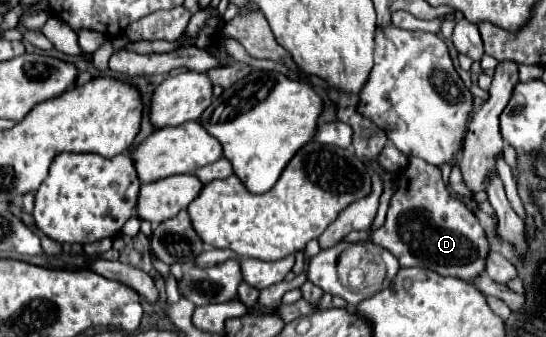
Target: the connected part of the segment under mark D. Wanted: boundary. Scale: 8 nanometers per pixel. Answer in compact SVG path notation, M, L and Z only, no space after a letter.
M409 157L409 165L403 171L403 181L399 183L399 189L391 199L385 225L377 231L371 231L371 239L373 239L373 243L391 251L397 257L401 267L427 267L439 275L459 277L463 281L475 279L477 275L483 273L485 259L489 253L489 241L487 241L487 235L485 235L479 219L461 201L453 199L447 193L441 171L417 157Z

